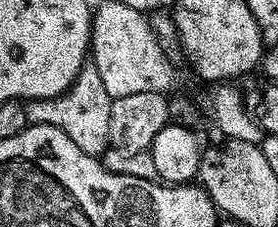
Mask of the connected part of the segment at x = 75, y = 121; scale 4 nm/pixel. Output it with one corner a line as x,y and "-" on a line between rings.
85,64
78,72
74,84
64,94
59,94
56,98
38,98
27,103
29,123
38,126
57,126
82,152
103,155
109,149
110,143
110,104
113,98
106,92
106,87
102,84
102,76
98,76
96,67

